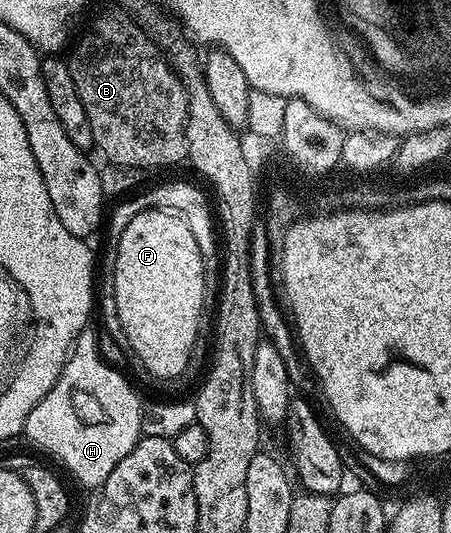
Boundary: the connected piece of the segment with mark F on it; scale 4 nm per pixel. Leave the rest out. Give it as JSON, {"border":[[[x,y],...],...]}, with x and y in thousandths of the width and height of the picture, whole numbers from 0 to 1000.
{"border":[[[322,390],[262,447],[262,484],[253,492],[253,567],[262,567],[262,604],[273,636],[284,636],[293,660],[322,700],[355,713],[381,713],[417,690],[426,651],[439,645],[441,604],[455,591],[450,574],[448,460],[430,454],[415,418],[392,400],[353,390]]]}

